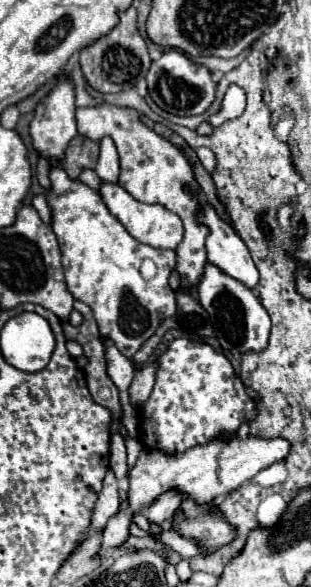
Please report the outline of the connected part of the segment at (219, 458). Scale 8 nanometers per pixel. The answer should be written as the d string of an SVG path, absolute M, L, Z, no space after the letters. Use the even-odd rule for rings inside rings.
M237 434L229 440L211 440L203 446L193 446L185 454L177 456L165 456L159 450L143 450L137 464L129 472L129 490L127 490L127 502L121 506L121 510L109 518L105 530L103 530L103 540L101 540L101 550L99 556L111 548L117 548L127 542L131 536L129 526L133 522L135 514L143 514L161 492L167 492L169 488L177 488L181 494L191 498L195 504L209 504L233 490L237 490L243 482L251 480L259 470L281 462L289 452L289 442L283 438L245 438L241 440Z

